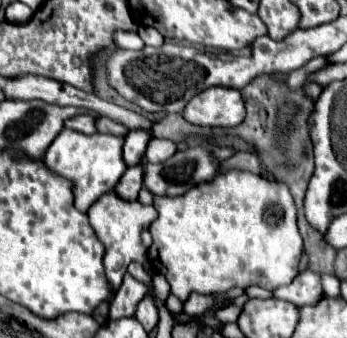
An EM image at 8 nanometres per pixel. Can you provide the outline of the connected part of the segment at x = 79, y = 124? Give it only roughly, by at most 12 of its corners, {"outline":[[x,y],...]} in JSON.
{"outline":[[74,116],[64,122],[66,128],[94,134],[92,116]]}

